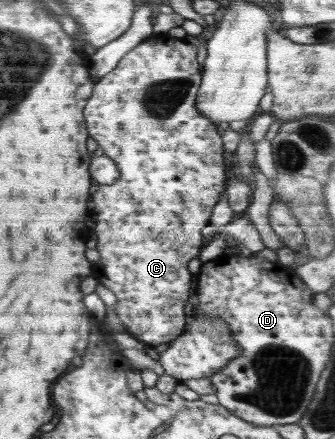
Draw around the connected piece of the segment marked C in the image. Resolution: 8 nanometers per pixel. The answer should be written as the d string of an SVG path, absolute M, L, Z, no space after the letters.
M168 32L152 34L148 39L131 48L109 74L95 83L89 102L85 105L85 112L83 112L89 137L97 142L99 148L103 149L103 155L112 160L119 172L115 184L99 186L99 190L93 194L93 204L95 204L95 212L97 212L97 218L95 218L97 220L97 228L95 228L97 244L92 245L99 251L100 256L99 261L91 265L90 276L115 294L115 298L117 298L114 308L115 314L125 324L126 332L132 334L145 345L148 344L152 347L170 343L184 331L186 323L183 308L185 308L185 303L190 296L191 282L194 279L194 276L188 270L187 263L193 258L199 257L199 253L203 249L201 229L209 224L213 208L220 200L221 193L225 191L228 181L225 175L227 155L222 146L221 130L218 129L218 124L201 115L195 107L201 80L202 68L197 61L197 47L195 45L185 39L173 38Z

